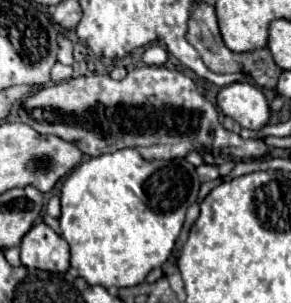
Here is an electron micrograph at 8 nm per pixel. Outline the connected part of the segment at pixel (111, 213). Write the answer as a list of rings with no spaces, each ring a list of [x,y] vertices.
[[[120,149],[82,161],[66,177],[60,193],[60,235],[70,245],[70,265],[90,285],[134,287],[142,283],[154,267],[160,267],[170,257],[172,247],[180,235],[186,209],[196,201],[198,191],[200,179],[196,169],[184,159],[170,163],[146,161],[136,149]]]

